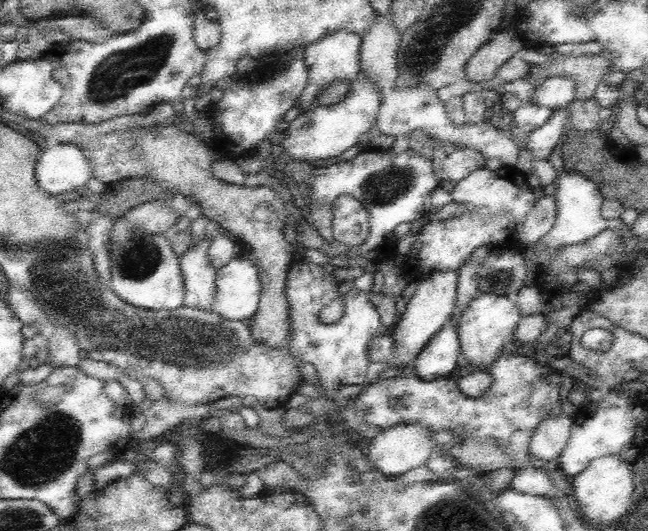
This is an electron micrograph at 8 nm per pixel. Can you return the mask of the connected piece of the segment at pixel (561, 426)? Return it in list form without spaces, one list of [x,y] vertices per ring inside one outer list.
[[[570,414],[548,415],[536,427],[529,444],[532,455],[551,462],[557,462],[560,452],[571,435],[573,418]]]

